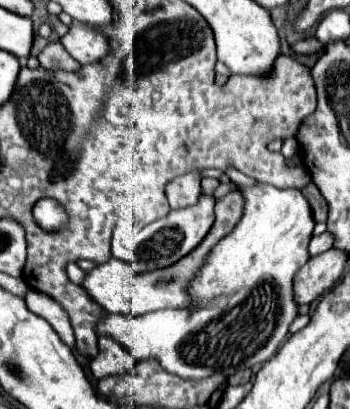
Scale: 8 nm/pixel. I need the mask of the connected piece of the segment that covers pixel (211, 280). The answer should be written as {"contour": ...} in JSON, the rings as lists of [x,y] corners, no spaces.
{"contour":[[[256,183],[254,187],[244,189],[244,199],[246,205],[240,223],[210,251],[204,267],[188,287],[188,293],[196,303],[192,309],[164,309],[134,317],[106,315],[98,323],[98,333],[108,333],[120,341],[136,361],[156,357],[166,371],[184,379],[204,379],[212,373],[234,375],[240,369],[272,359],[288,337],[290,323],[298,317],[298,305],[292,297],[292,281],[298,269],[310,259],[308,243],[316,221],[310,203],[300,189],[278,189],[274,185]]]}

